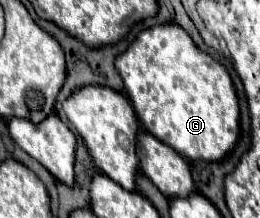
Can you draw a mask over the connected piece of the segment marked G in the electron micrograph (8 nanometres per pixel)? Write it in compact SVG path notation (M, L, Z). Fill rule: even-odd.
M166 23L144 29L136 41L116 57L116 69L124 81L126 95L130 97L142 127L156 139L164 141L168 147L190 161L220 161L234 149L240 133L240 105L234 83L226 67L212 55L198 49L182 27Z

